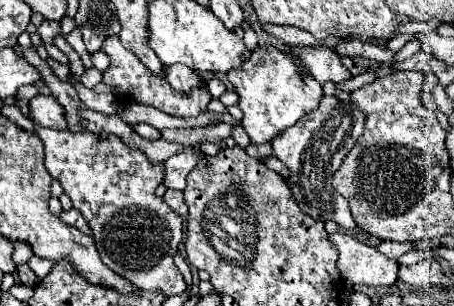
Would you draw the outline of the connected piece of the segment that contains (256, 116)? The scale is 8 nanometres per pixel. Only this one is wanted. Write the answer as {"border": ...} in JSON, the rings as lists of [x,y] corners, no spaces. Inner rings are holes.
{"border":[[[272,44],[258,46],[242,68],[228,72],[228,80],[240,96],[238,106],[244,112],[242,126],[254,144],[270,142],[278,132],[294,126],[322,100],[322,86],[314,82],[308,72],[302,72],[290,54],[274,48]]]}

